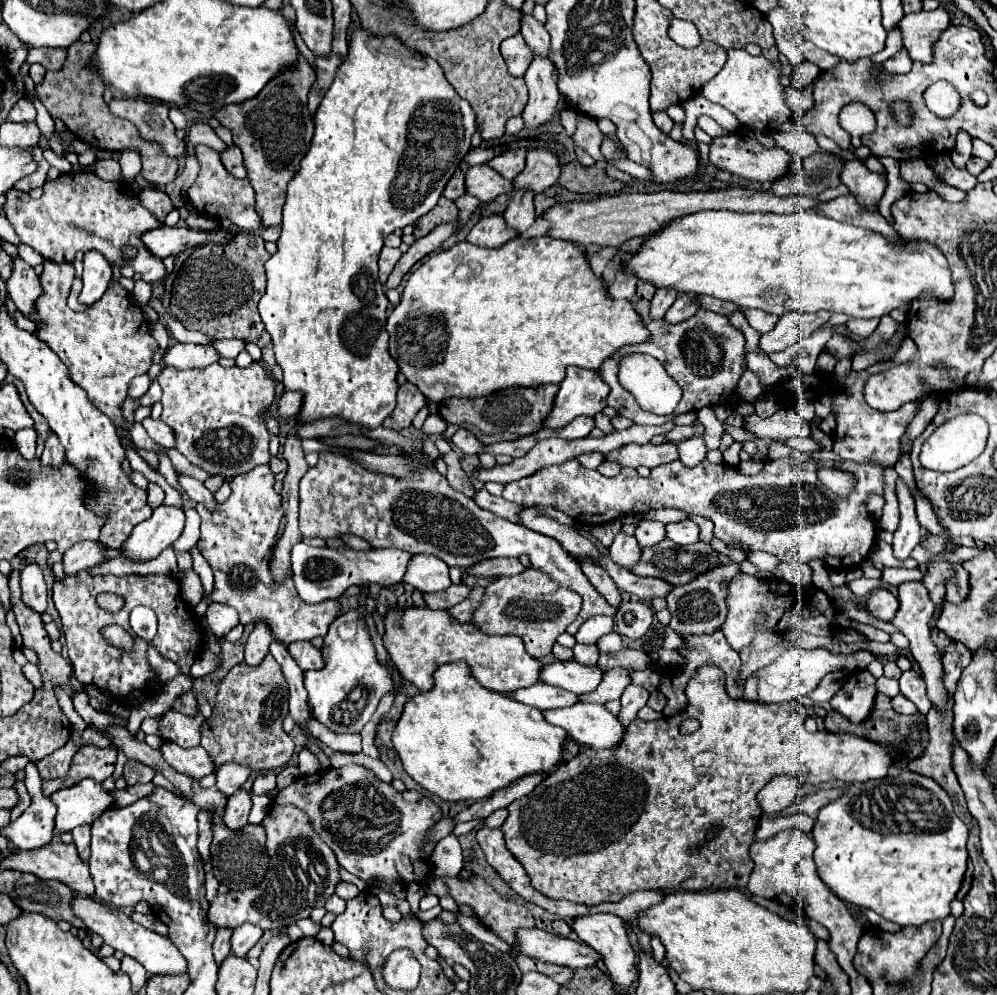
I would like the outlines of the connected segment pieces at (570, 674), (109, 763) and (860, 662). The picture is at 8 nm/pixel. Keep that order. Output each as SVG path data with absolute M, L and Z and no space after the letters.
M554 661L550 665L544 665L540 677L548 685L572 691L576 695L584 695L592 693L600 685L602 669L598 665L588 667L576 661Z
M84 745L74 755L68 775L54 779L54 781L44 781L42 791L44 791L46 797L50 797L54 791L72 787L76 781L80 781L84 777L92 777L98 783L102 783L104 779L112 777L114 763L116 763L116 747L100 749L100 747L94 747L94 745Z
M794 647L790 651L784 651L774 663L762 667L756 673L758 675L758 701L760 703L780 703L780 701L792 701L792 699L804 697L818 687L818 683L824 675L838 671L838 669L848 669L848 671L866 669L870 663L872 663L870 651L854 651L850 655L842 655L842 653L830 653L828 649L808 651L808 649Z

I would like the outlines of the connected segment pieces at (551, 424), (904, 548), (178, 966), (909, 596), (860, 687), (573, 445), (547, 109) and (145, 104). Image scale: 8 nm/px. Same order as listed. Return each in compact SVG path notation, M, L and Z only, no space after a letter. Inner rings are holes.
M568 367L542 429L562 429L578 415L594 417L606 407L608 391L610 387L600 379L598 371Z
M900 477L896 479L896 495L900 501L900 525L894 533L892 551L898 561L906 561L912 549L920 543L920 523L914 511L914 495Z
M74 895L72 907L74 907L74 913L86 923L86 927L90 931L98 933L104 939L104 943L112 945L116 951L122 951L124 955L134 957L138 963L144 965L144 969L150 975L180 975L180 973L186 973L188 963L168 937L158 935L158 933L134 923L126 913L122 913L118 909L112 909L112 907L106 907L106 905L100 905L100 903L96 903L88 897Z
M906 581L898 585L898 601L900 601L900 609L894 617L894 625L908 637L910 641L910 653L914 657L914 661L920 665L922 669L922 677L926 681L928 687L928 697L932 699L934 705L944 705L944 685L940 681L940 651L936 649L936 645L930 641L930 627L928 621L936 609L936 605L932 603L928 589L924 587L922 581Z
M870 671L852 673L844 687L830 699L830 705L834 711L848 717L852 723L864 721L874 705L876 695L876 679Z
M668 421L666 425L660 425L660 427L632 425L632 427L624 429L624 431L616 431L616 433L612 433L612 435L604 435L602 439L596 439L596 437L582 437L582 439L566 441L566 439L562 439L562 437L550 437L550 439L538 441L524 457L514 459L510 465L496 465L496 467L492 467L492 469L484 469L484 467L482 467L480 471L474 473L474 477L476 477L478 481L484 481L484 483L486 483L486 481L496 481L496 483L506 485L506 483L512 483L512 481L516 481L516 479L530 477L530 475L534 475L536 471L540 471L540 469L544 469L544 467L548 467L548 465L556 465L556 463L564 463L564 461L568 461L568 459L576 459L576 457L582 455L582 453L592 453L592 451L608 453L608 451L618 449L618 447L622 447L622 445L626 445L626 443L648 443L654 435L664 435L664 433L670 431L670 429L674 429L674 423L672 423L672 421Z
M534 57L528 71L524 73L524 81L528 85L530 99L522 111L524 127L538 129L546 123L554 113L558 113L558 87L554 79L554 65L552 61L544 61L542 57Z
M114 97L110 103L110 113L132 121L146 141L158 141L170 157L184 157L186 143L174 133L174 125L168 119L168 105L160 101L146 99L122 99Z

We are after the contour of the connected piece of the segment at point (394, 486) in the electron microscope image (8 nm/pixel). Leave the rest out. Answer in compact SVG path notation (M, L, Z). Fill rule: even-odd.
M322 451L316 467L310 467L300 483L300 533L304 537L320 539L356 533L372 547L396 547L412 555L428 553L448 563L448 567L460 569L468 569L484 559L520 557L526 553L532 567L548 573L558 585L574 589L582 597L582 609L574 623L568 625L568 633L574 635L578 627L594 615L614 617L617 609L610 607L604 597L592 589L590 581L580 571L580 565L560 549L560 543L476 507L474 499L468 499L464 493L458 493L448 485L446 477L438 473L434 463L424 463L424 453L398 451L398 455L414 465L410 475L402 479L368 471L340 451ZM380 519L390 527L384 541L376 537L376 523Z

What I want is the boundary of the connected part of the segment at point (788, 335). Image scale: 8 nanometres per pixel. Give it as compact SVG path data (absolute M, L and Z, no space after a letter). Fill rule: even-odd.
M786 313L780 317L776 327L760 337L758 347L764 353L784 351L786 347L798 343L800 339L814 333L820 325L830 319L830 313Z

